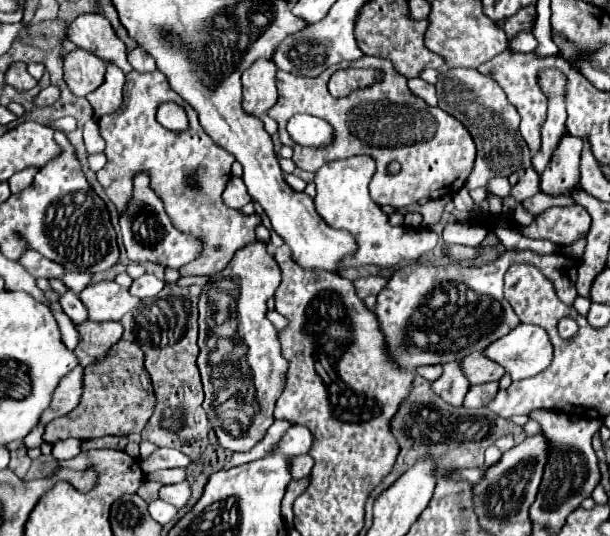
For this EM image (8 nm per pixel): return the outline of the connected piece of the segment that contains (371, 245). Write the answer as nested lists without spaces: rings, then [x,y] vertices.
[[[351,156],[345,160],[335,160],[321,166],[315,172],[315,208],[319,210],[321,218],[335,228],[349,230],[359,250],[353,258],[349,258],[347,268],[355,268],[361,264],[375,264],[381,268],[397,266],[403,262],[413,262],[435,248],[439,236],[427,228],[417,230],[406,226],[392,226],[387,214],[371,200],[369,196],[369,182],[375,174],[375,160],[371,156]]]

